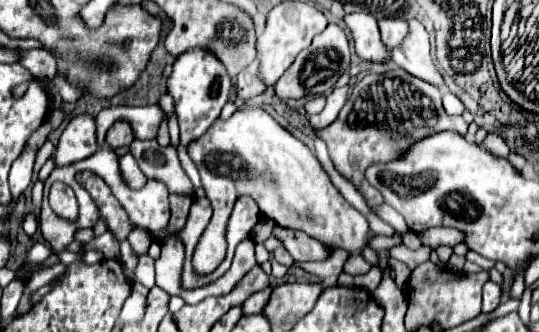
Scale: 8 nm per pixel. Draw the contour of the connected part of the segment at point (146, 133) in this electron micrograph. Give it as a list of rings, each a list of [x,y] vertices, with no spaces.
[[[144,105],[144,107],[110,107],[102,109],[96,117],[96,137],[98,147],[105,144],[108,127],[118,121],[126,119],[132,125],[136,139],[156,139],[158,129],[164,121],[164,111],[158,105]]]

